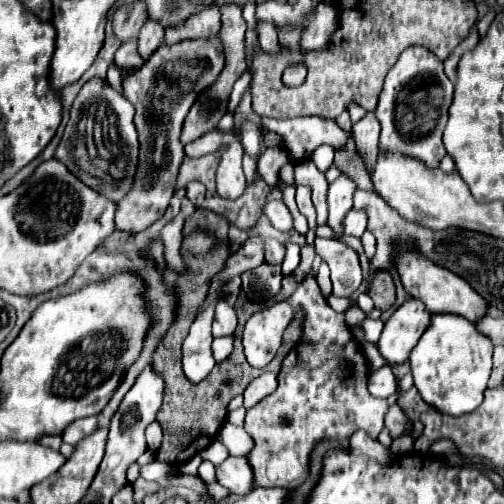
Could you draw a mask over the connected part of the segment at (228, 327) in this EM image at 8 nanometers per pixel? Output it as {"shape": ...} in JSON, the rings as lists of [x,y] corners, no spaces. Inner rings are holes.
{"shape":[[[219,300],[217,310],[215,310],[215,320],[213,320],[213,336],[229,336],[237,328],[237,316],[235,310],[225,302]]]}

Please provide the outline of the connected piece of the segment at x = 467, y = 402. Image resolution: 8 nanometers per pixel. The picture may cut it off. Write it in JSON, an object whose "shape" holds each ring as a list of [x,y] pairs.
{"shape":[[[433,314],[429,330],[409,356],[415,388],[429,406],[443,414],[469,414],[483,402],[483,392],[491,374],[491,354],[491,340],[479,334],[473,322],[453,314]]]}

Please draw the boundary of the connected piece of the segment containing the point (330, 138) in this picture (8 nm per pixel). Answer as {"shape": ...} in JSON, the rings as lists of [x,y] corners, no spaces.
{"shape":[[[261,116],[261,126],[267,132],[281,136],[283,148],[293,164],[307,162],[313,152],[323,144],[329,144],[339,150],[351,138],[351,134],[341,130],[335,120],[325,120],[319,116],[303,116],[291,120],[275,120]]]}

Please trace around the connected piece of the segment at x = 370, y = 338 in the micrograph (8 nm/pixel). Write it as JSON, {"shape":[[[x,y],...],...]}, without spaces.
{"shape":[[[365,318],[363,322],[359,322],[359,328],[363,330],[367,342],[377,344],[377,340],[381,336],[381,330],[383,330],[383,322],[381,320],[369,320],[369,318]]]}

